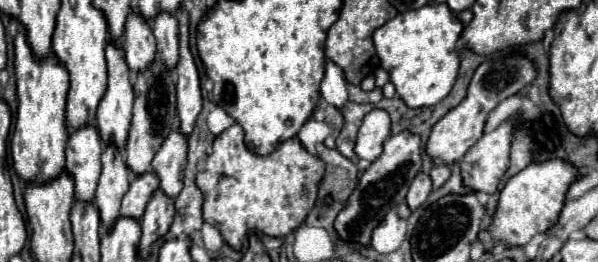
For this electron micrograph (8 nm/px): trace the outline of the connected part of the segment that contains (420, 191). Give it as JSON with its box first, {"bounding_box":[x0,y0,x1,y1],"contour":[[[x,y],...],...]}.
{"bounding_box":[406,173,432,211],"contour":[[[426,173],[416,175],[416,179],[412,181],[412,185],[410,185],[410,189],[408,189],[408,197],[406,197],[406,203],[408,203],[410,211],[418,209],[418,207],[426,201],[426,197],[430,195],[430,191],[432,191],[432,181],[430,181],[430,177],[428,177]]]}

